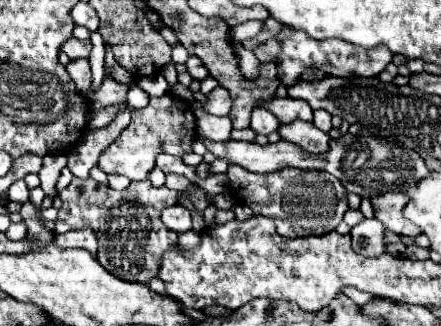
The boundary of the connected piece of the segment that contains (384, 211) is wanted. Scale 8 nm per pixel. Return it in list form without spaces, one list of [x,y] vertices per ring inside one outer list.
[[[389,191],[383,195],[371,197],[371,207],[375,211],[375,219],[379,219],[389,231],[393,231],[397,235],[417,237],[421,233],[421,229],[417,225],[413,225],[411,221],[403,219],[403,215],[401,215],[407,201],[409,201],[409,197],[405,193]]]

